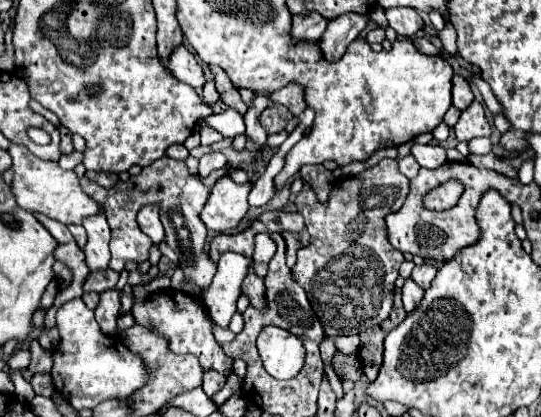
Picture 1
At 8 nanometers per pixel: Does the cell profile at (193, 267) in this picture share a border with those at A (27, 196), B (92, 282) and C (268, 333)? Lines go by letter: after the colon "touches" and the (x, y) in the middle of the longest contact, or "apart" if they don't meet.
A: touches (89, 195)
B: touches (113, 269)
C: apart

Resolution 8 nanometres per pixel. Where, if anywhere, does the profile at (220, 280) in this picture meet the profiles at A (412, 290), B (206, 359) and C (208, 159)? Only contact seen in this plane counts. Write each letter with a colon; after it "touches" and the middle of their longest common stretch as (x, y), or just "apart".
A: apart
B: touches (206, 309)
C: apart

